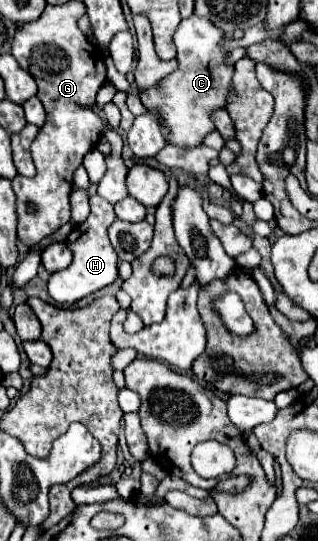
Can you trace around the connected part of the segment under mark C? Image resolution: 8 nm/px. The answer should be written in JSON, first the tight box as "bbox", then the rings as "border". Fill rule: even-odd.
{"bbox":[140,17,234,147],"border":[[[188,17],[178,25],[174,43],[178,47],[180,67],[163,78],[156,87],[144,89],[140,99],[148,111],[164,119],[168,127],[168,143],[180,147],[196,147],[214,129],[210,111],[226,105],[230,79],[234,69],[224,65],[226,51],[220,49],[224,33],[216,29],[206,17]]]}

